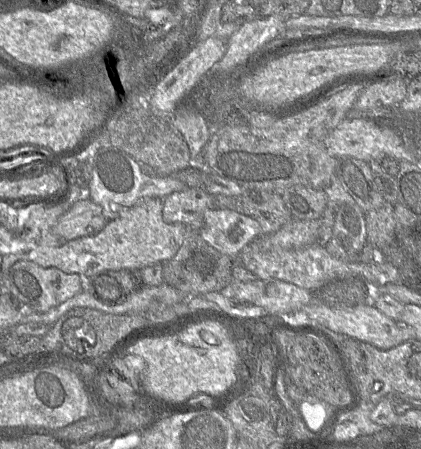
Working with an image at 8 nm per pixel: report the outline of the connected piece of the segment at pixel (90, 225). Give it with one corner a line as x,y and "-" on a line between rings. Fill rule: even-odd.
79,199
60,216
56,234
65,240
74,240
99,233
107,223
100,205
91,199

